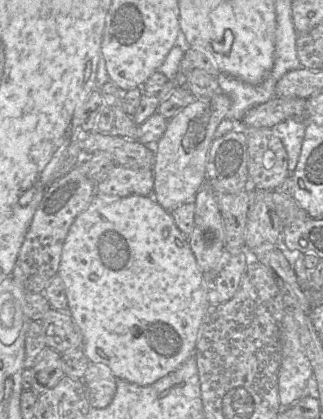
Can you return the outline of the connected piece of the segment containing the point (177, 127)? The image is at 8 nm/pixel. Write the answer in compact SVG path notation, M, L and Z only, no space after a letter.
M222 91L210 99L195 99L167 123L166 130L154 145L153 198L171 212L184 203L194 203L199 189L206 183L206 164L215 130L227 117L231 99Z

